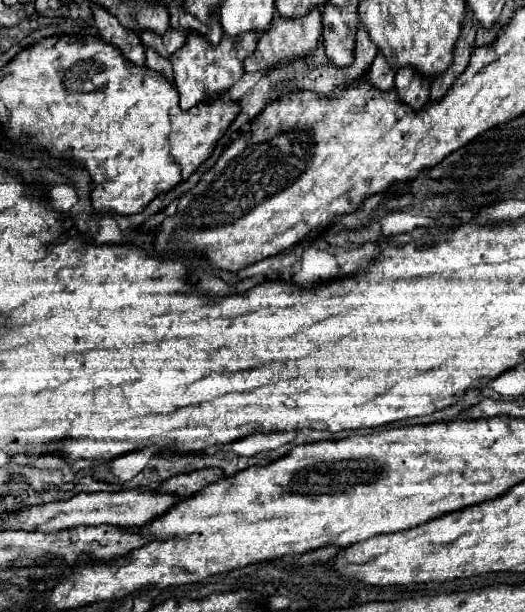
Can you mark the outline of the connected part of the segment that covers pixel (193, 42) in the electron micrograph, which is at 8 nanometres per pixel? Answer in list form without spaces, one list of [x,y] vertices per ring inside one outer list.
[[[190,32],[184,46],[170,56],[170,62],[174,66],[174,82],[180,92],[180,108],[188,110],[190,106],[206,102],[214,96],[224,94],[226,90],[230,90],[232,84],[236,84],[242,78],[244,58],[250,52],[254,52],[256,42],[258,42],[256,32],[246,32],[238,38],[230,38],[224,34],[222,40],[214,46],[214,44],[206,42],[206,38],[200,36],[198,32]]]

